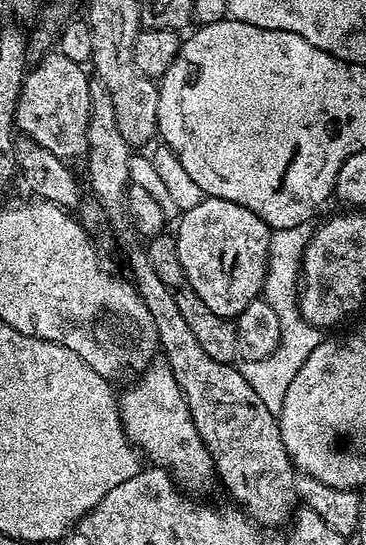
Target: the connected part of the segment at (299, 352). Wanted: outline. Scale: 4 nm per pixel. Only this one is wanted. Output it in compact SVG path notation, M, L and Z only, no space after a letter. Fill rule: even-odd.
M309 225L288 228L287 230L275 230L271 233L270 247L268 248L268 256L266 257L266 275L264 276L260 294L261 297L265 298L267 304L270 305L272 312L276 312L276 320L279 321L280 326L278 347L268 356L264 356L259 362L242 362L240 366L244 380L248 380L250 387L256 391L256 396L260 396L260 401L268 407L268 412L272 412L275 416L282 411L284 392L288 392L288 384L292 384L292 379L295 378L300 364L304 364L304 360L308 360L312 348L316 348L320 341L319 327L310 325L302 317L302 314L298 311L298 303L296 301L296 291L300 285L302 253L308 244L311 233L312 230Z

